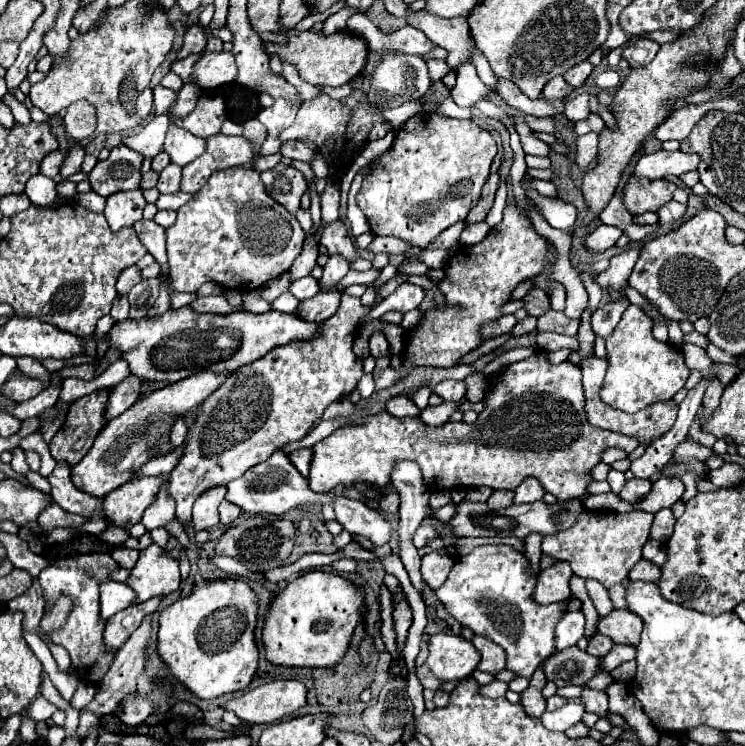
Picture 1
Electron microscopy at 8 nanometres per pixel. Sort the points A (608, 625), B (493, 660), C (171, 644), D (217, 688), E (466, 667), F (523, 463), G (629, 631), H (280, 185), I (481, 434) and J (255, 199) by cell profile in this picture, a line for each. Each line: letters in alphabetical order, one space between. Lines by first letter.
A G
B
C D
E
F I
H
J

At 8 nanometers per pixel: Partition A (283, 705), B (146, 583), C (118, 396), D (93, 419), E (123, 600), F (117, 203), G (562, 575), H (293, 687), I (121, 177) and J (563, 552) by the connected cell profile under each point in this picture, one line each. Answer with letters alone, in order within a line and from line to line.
A H
B
C
D
E
F
G
I
J

